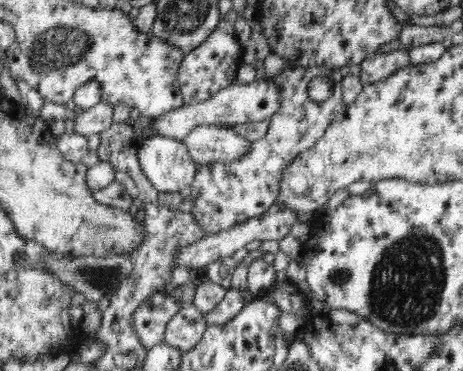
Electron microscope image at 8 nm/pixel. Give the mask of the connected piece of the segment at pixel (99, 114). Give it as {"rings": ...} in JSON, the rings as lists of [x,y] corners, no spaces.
{"rings":[[[101,101],[94,107],[79,111],[74,120],[74,132],[85,137],[91,135],[103,135],[114,123],[114,106]]]}

